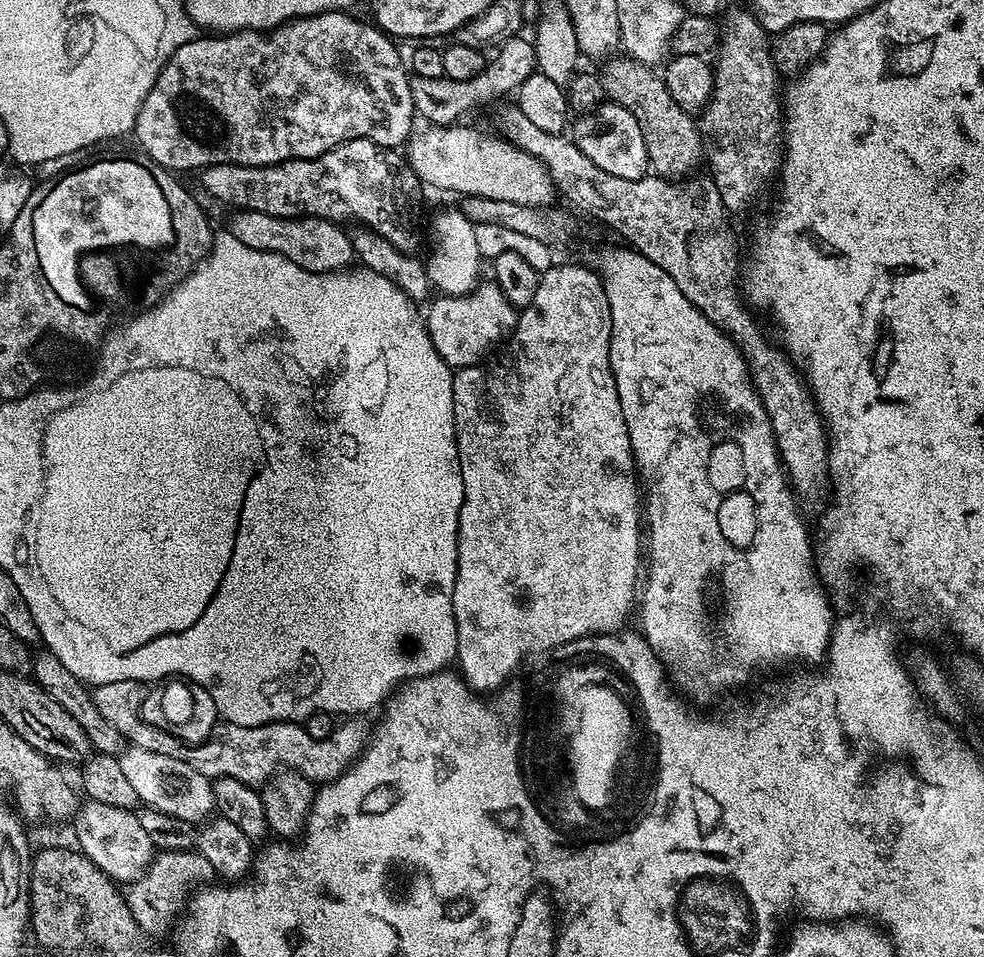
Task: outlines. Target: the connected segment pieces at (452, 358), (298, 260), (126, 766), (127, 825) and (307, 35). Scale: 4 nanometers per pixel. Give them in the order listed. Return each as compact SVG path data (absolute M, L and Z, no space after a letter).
M495 282L484 283L477 283L465 296L436 298L440 300L433 299L427 305L426 327L434 342L434 350L438 350L438 354L453 370L481 363L493 349L503 345L516 328L517 309L504 297L499 285Z
M240 210L235 213L227 231L238 242L263 252L278 252L290 262L302 266L311 272L338 272L349 267L354 260L352 236L344 233L339 223L324 220L316 216L275 217L255 211Z
M131 746L125 747L118 759L122 766L122 774L126 774L127 780L134 785L141 805L172 817L181 825L199 825L213 815L212 780L205 773L198 771L194 765Z
M88 800L85 805L85 808L83 805L79 809L78 815L74 820L74 825L76 824L77 828L77 842L75 841L75 843L78 845L79 851L83 852L86 858L90 858L91 862L114 882L128 886L141 880L154 859L154 836L143 829L139 815L130 810L106 806L97 800Z
M319 12L313 16L299 16L297 20L287 20L271 30L245 30L227 34L200 34L186 42L164 63L164 69L158 74L150 94L140 107L136 119L134 136L140 139L144 147L143 155L169 170L176 168L196 168L203 170L213 164L241 164L244 167L270 167L285 163L287 160L314 159L326 154L332 148L344 144L350 139L370 139L383 147L399 149L409 139L414 130L412 120L416 116L416 107L410 94L410 72L406 60L400 57L396 49L397 41L387 32L381 32L375 23L363 24L355 20L352 14L342 12Z

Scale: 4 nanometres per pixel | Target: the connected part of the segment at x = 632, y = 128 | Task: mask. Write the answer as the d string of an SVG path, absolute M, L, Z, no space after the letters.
M605 102L594 112L577 115L570 124L570 138L594 166L602 166L608 174L637 180L649 171L648 151L638 118L618 103Z

